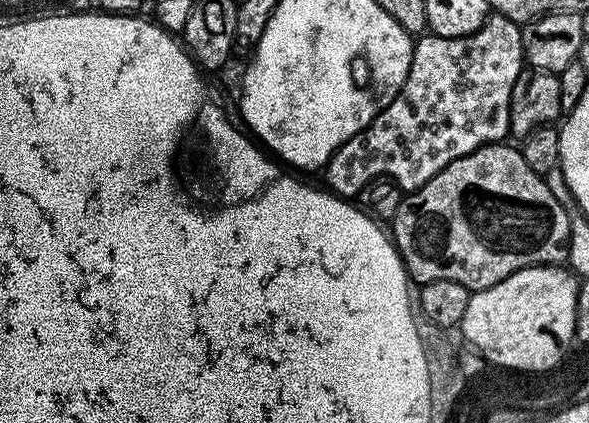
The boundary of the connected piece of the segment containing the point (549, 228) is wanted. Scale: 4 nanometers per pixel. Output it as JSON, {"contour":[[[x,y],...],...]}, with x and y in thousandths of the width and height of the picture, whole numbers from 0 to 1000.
{"contour":[[[854,333],[818,345],[747,400],[713,447],[684,459],[666,522],[666,572],[698,662],[711,671],[774,664],[774,674],[788,674],[803,693],[829,683],[891,631],[963,619],[969,501],[941,466],[922,416],[898,397],[885,355],[862,340]]]}

